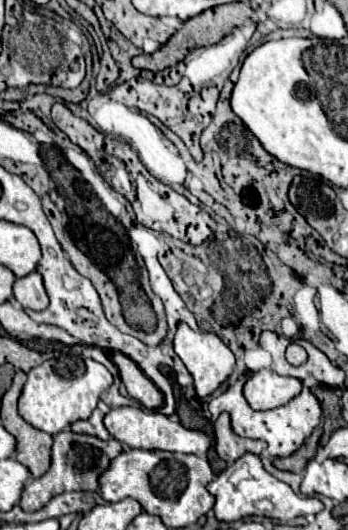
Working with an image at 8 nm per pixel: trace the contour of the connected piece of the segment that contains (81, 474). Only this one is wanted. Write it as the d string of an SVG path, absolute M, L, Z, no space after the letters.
M69 429L61 431L55 435L53 443L53 455L51 455L51 467L49 471L33 479L31 483L25 485L23 495L21 495L21 509L23 511L39 511L43 505L49 503L59 493L65 491L97 491L99 487L99 475L109 467L109 461L121 453L121 443L117 439L101 441L91 435L77 435Z

